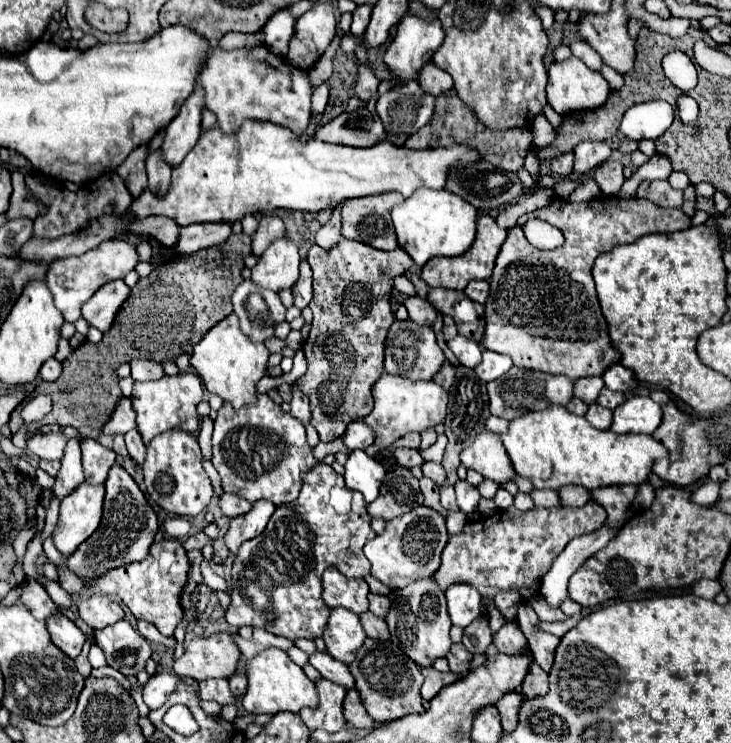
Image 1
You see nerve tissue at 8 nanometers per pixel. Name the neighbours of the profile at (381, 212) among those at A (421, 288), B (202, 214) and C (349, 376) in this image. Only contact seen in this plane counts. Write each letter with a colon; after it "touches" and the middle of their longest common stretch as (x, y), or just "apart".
A: apart
B: touches (373, 195)
C: touches (369, 244)

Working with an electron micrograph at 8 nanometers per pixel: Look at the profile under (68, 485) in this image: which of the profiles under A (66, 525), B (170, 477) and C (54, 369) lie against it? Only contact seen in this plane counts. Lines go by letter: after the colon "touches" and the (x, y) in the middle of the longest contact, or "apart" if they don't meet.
A: touches (71, 491)
B: apart
C: apart

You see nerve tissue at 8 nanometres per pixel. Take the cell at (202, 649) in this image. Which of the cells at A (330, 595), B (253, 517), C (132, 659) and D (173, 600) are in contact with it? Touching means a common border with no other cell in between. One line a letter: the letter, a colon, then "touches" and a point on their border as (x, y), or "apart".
A: apart
B: apart
C: apart
D: apart

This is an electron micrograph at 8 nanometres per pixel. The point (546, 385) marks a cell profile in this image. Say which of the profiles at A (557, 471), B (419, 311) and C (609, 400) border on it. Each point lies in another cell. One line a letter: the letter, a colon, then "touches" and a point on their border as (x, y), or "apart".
A: touches (538, 410)
B: apart
C: apart

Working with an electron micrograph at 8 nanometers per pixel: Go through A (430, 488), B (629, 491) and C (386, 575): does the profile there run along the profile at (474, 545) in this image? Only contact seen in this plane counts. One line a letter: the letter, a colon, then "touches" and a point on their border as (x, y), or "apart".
A: apart
B: touches (603, 508)
C: touches (440, 557)

